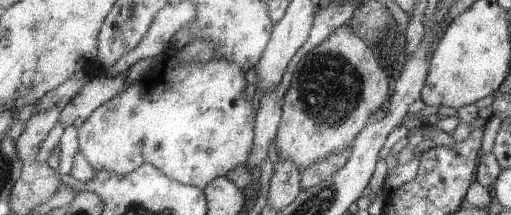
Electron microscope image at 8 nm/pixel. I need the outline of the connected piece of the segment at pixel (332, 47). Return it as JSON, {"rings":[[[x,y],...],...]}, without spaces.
{"rings":[[[346,25],[337,29],[330,37],[328,37],[328,39],[326,39],[326,41],[323,41],[318,47],[312,49],[310,53],[306,52],[306,55],[296,62],[292,85],[285,95],[283,120],[277,138],[275,139],[279,159],[292,160],[293,162],[296,162],[296,165],[302,169],[302,171],[304,171],[307,167],[314,165],[320,159],[327,158],[332,154],[342,154],[343,152],[350,150],[351,145],[360,135],[360,132],[372,122],[372,115],[374,115],[376,111],[380,111],[382,105],[384,105],[388,99],[391,99],[390,91],[388,91],[388,83],[390,83],[390,77],[388,77],[386,69],[384,69],[384,67],[380,65],[380,61],[378,61],[377,49],[368,45],[367,41],[364,41],[364,38],[360,37],[360,34],[356,33],[356,30],[352,26]]]}

